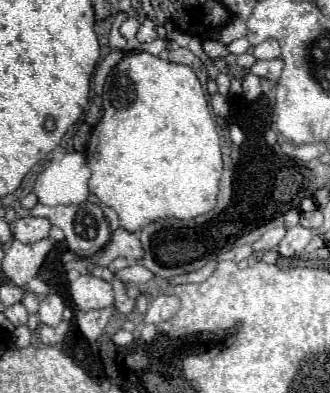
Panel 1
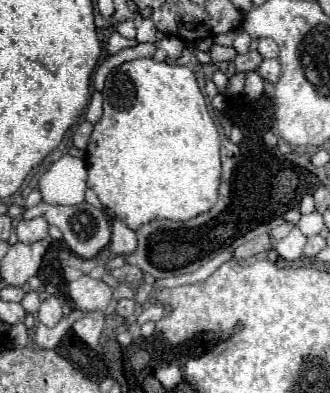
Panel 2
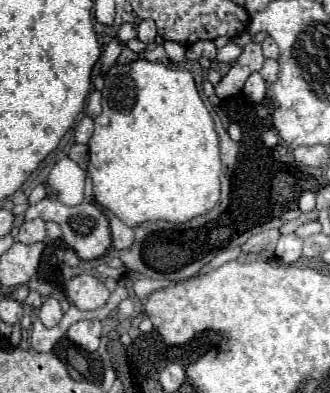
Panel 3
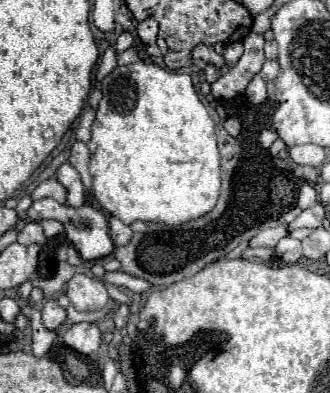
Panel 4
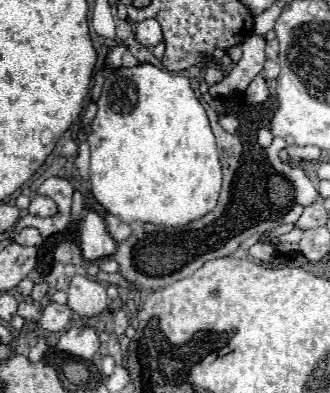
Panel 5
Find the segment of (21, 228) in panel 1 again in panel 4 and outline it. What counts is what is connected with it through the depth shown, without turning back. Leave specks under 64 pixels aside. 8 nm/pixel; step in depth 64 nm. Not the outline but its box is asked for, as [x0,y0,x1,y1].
[18,222,46,246]

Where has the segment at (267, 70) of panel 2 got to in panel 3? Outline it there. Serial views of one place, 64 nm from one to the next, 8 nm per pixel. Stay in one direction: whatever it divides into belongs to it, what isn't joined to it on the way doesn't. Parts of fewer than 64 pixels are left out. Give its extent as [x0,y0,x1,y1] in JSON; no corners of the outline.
[260,60,278,82]

